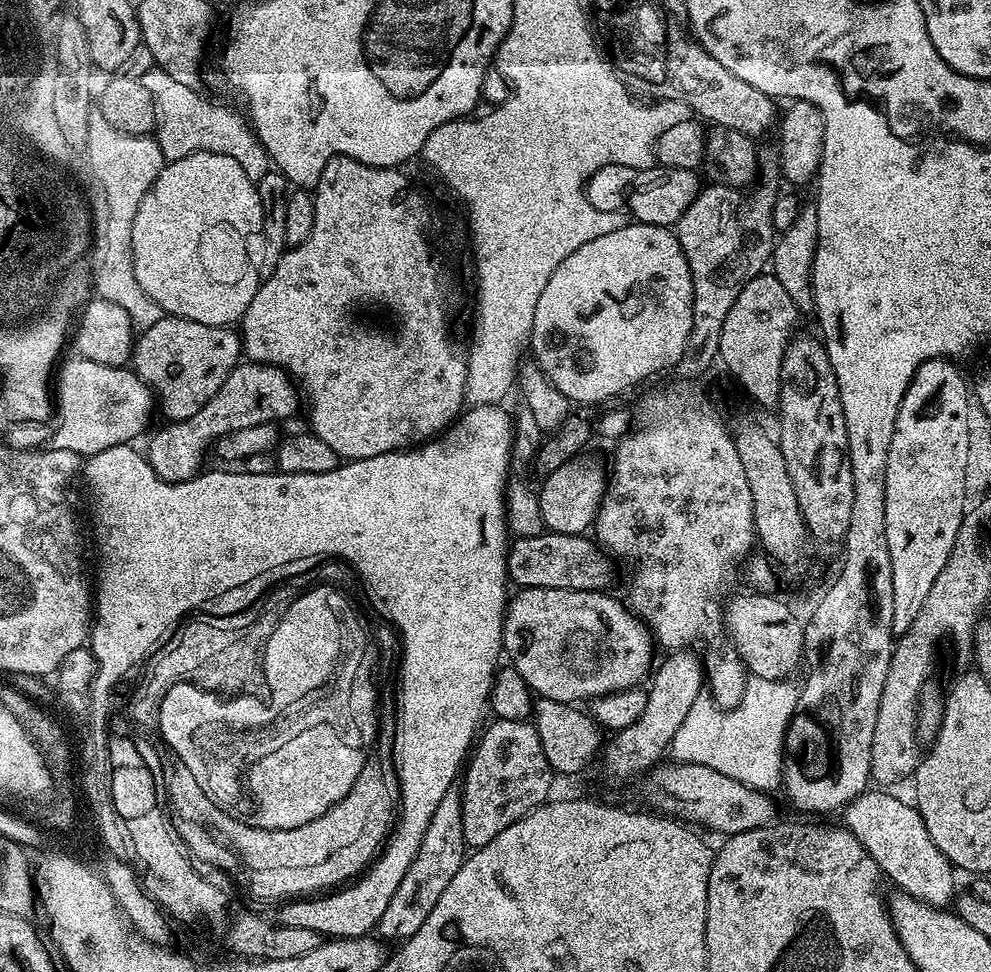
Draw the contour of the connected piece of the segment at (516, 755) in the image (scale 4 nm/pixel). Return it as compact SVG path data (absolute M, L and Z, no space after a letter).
M497 719L491 723L479 733L462 772L462 830L465 845L472 850L486 846L486 842L498 838L506 826L545 803L554 779L546 754L542 754L535 724L528 720Z

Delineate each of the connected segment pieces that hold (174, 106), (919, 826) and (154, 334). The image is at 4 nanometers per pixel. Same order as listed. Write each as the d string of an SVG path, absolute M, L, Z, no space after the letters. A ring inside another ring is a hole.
M155 66L149 67L150 70L141 73L140 79L143 86L149 91L150 96L154 99L156 131L155 139L159 142L159 148L163 152L165 161L178 161L186 156L190 156L198 152L218 153L238 161L242 166L242 170L246 173L246 178L250 178L252 183L257 184L265 174L272 170L272 163L268 156L268 152L262 146L260 140L253 132L251 125L241 116L234 112L216 104L211 104L210 101L200 96L197 89L188 87L182 82L175 81L161 68Z
M864 791L854 798L842 810L843 827L848 828L862 842L866 854L874 858L881 873L896 883L899 891L910 894L930 906L944 910L953 903L957 895L956 876L950 861L934 846L930 834L926 830L926 822L922 822L922 814L911 803L891 796L891 791ZM956 875L956 876L955 876Z
M161 315L154 326L143 329L135 337L132 349L130 367L136 375L142 378L142 382L152 389L155 399L158 401L158 408L164 411L164 420L185 420L190 414L198 414L214 394L226 382L226 378L242 360L242 337L239 331L231 327L219 328L218 326L202 326L202 322L187 320L181 316Z

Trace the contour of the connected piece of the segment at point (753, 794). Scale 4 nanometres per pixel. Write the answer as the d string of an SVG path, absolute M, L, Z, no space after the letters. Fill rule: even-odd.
M661 762L647 773L644 782L644 792L653 809L672 818L683 818L689 825L701 829L724 832L725 837L764 828L777 819L776 804L768 797L771 795L767 791L734 782L732 778L726 778L724 774L701 764Z

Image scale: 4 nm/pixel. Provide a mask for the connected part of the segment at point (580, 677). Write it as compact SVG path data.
M519 589L505 608L502 648L537 697L563 704L593 700L639 685L651 671L651 632L620 599L602 590Z

